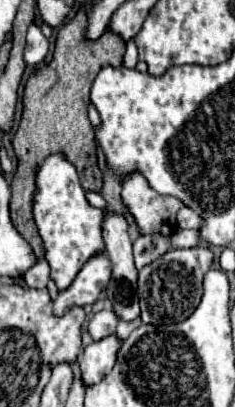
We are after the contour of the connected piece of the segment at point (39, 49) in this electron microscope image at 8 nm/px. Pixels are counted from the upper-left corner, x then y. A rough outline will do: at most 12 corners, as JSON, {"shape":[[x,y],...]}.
{"shape":[[38,25],[26,33],[24,61],[40,65],[48,53],[48,39]]}

